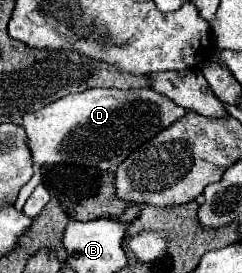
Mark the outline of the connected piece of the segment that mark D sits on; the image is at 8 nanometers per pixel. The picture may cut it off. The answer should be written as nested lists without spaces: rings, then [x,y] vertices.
[[[91,88],[87,92],[71,94],[59,98],[37,112],[27,112],[21,120],[21,126],[27,136],[27,148],[31,152],[31,162],[37,166],[45,164],[77,164],[77,166],[91,166],[99,170],[113,172],[133,148],[141,146],[143,142],[151,140],[161,130],[169,128],[173,122],[185,116],[185,110],[177,106],[167,96],[155,92],[153,88],[133,88],[133,90],[117,90],[117,88]]]

